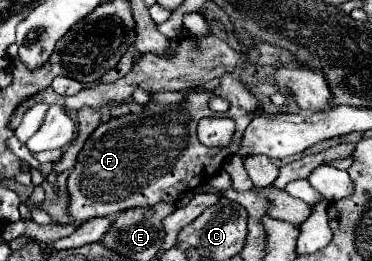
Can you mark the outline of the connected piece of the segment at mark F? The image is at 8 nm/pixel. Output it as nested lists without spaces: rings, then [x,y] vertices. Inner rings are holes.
[[[223,73],[213,91],[191,87],[183,91],[151,93],[149,103],[143,105],[139,115],[129,113],[101,123],[83,145],[77,165],[67,179],[69,217],[75,223],[85,223],[95,217],[117,217],[127,209],[153,207],[161,201],[177,203],[181,193],[187,193],[217,175],[227,153],[215,153],[215,149],[207,149],[197,139],[199,119],[215,115],[207,107],[213,93],[231,101],[231,109],[223,117],[231,117],[237,123],[237,133],[243,133],[257,113],[259,101],[233,73]]]

